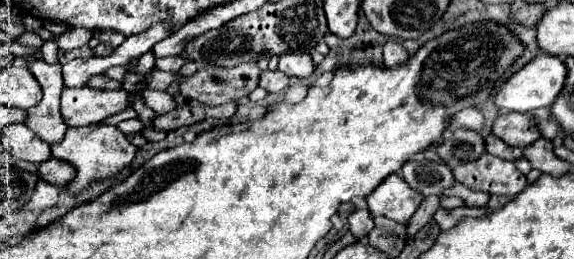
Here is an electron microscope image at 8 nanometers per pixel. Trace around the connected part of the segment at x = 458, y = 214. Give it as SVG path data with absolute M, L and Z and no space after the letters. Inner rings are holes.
M466 206L457 207L451 210L439 208L434 214L434 219L442 230L448 230L465 217L483 217L490 213L489 209L486 208L469 208Z

